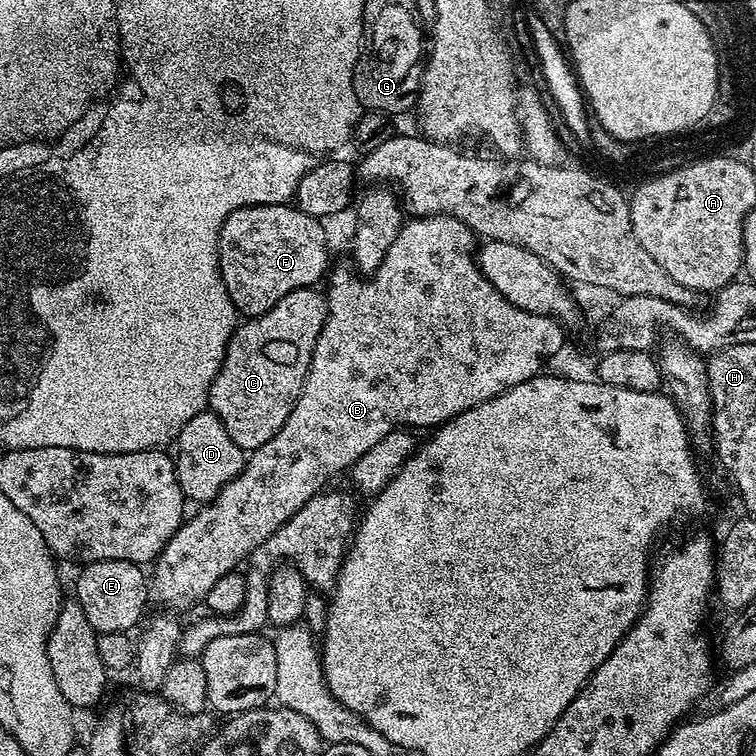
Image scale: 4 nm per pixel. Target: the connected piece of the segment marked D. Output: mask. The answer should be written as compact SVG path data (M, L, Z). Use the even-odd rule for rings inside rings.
M211 410L194 414L190 422L180 427L180 433L174 441L175 448L174 459L178 482L189 501L207 502L211 500L227 480L242 471L246 463L245 449L239 448L234 438L226 434L226 426L222 426L222 422Z

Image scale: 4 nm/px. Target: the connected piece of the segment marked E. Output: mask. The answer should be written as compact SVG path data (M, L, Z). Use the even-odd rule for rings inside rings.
M93 560L85 563L76 580L75 603L82 606L86 622L98 634L101 632L127 632L144 616L144 607L150 604L150 580L145 569L125 560Z

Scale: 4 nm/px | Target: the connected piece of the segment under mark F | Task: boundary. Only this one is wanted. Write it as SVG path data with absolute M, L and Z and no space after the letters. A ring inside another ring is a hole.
M261 206L234 210L220 228L220 273L237 313L244 318L260 316L296 288L319 285L320 272L329 271L328 248L330 241L321 229L321 221L315 216L305 216L301 208Z

